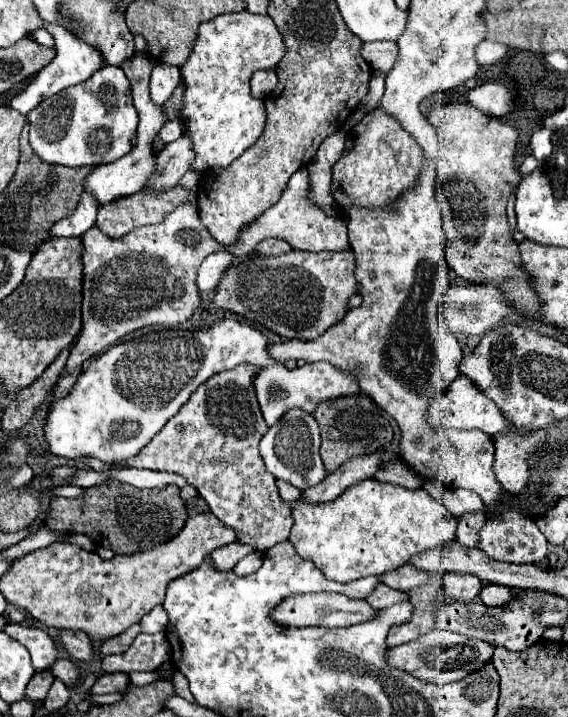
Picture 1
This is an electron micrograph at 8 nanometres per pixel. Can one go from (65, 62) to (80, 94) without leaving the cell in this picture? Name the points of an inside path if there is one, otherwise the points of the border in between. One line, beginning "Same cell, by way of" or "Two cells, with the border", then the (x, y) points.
Two cells, with the border (29, 114), (46, 98), (51, 98), (62, 92), (62, 90), (82, 83), (84, 80), (89, 80), (90, 76), (105, 64)

